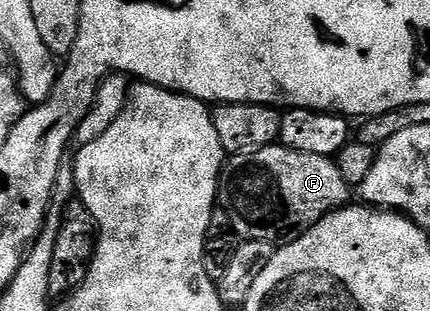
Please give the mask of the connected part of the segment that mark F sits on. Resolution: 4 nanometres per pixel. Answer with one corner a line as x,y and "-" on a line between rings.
275,144
272,146
265,146
259,150
254,150
250,154
236,154
233,155
223,165
222,176
218,179
218,200
217,205
220,207
224,213
230,217
230,222
234,225
234,230
239,234
239,239
248,242
272,242
277,243
279,241
278,237
281,234
290,234
286,236
297,236
307,230
310,227
317,224
318,221
325,216
325,214
331,214
334,210
341,210
347,205
346,202
349,200
351,194
352,198
352,188
348,184
344,184
344,176
340,176
340,168
338,167
337,161
334,158
325,158
324,156
312,156
308,152
296,152
295,150
289,150
287,146
281,144

